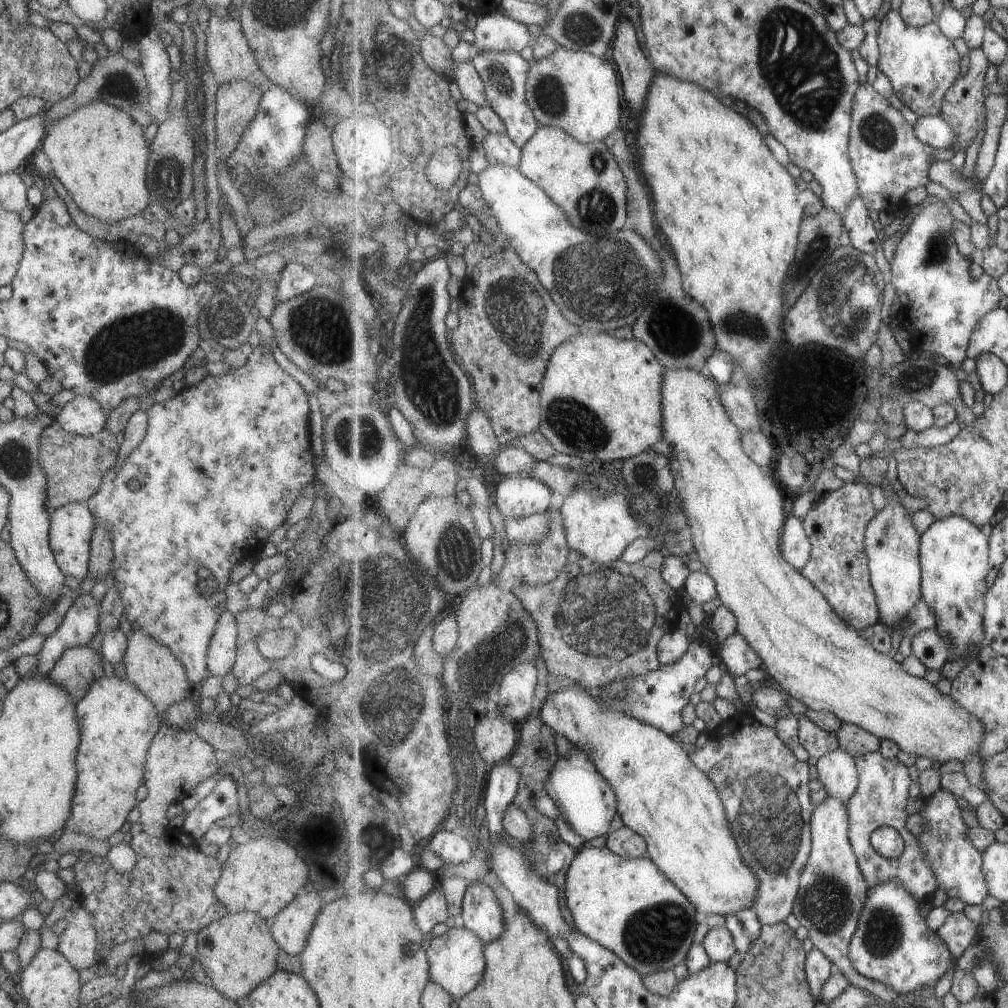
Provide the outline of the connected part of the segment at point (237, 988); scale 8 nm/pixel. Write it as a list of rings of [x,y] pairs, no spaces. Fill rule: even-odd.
[[[241,911],[237,914],[228,913],[196,932],[195,958],[210,980],[211,987],[219,994],[237,1002],[276,971],[276,959],[280,950],[275,945],[268,926],[269,922],[257,914]]]

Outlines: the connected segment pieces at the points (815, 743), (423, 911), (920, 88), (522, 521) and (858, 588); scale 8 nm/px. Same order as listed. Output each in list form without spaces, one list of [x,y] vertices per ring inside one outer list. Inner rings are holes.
[[[803,713],[789,715],[799,718],[800,734],[797,736],[797,740],[798,744],[807,752],[808,757],[818,760],[840,747],[837,732],[825,732],[825,730],[815,726]]]
[[[437,887],[431,894],[427,894],[417,908],[414,908],[416,920],[419,929],[427,935],[431,934],[431,930],[439,923],[447,922],[450,917],[447,898],[443,894],[443,890]]]
[[[893,10],[882,19],[878,44],[878,70],[889,78],[898,99],[919,118],[938,116],[946,93],[965,72],[955,44],[943,34],[938,22],[923,27],[911,27],[903,20],[900,11]]]
[[[535,514],[529,517],[504,516],[504,539],[514,542],[539,542],[548,532],[549,514]]]
[[[846,481],[839,490],[822,494],[816,505],[803,519],[804,528],[812,543],[812,558],[801,572],[828,599],[832,608],[857,630],[880,624],[879,600],[873,587],[870,560],[865,552],[867,526],[877,516],[871,490],[861,482]]]

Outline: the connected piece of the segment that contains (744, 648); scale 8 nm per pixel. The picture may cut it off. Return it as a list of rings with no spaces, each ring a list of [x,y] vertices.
[[[739,632],[723,641],[719,649],[722,664],[733,677],[747,674],[749,670],[762,668],[763,660]]]

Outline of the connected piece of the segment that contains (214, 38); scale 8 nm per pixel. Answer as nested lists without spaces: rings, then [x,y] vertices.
[[[209,16],[207,26],[202,31],[206,42],[205,58],[217,85],[231,82],[231,80],[247,80],[251,86],[259,88],[263,93],[270,88],[269,80],[263,76],[253,52],[249,50],[249,44],[241,31],[239,21],[229,16]]]

